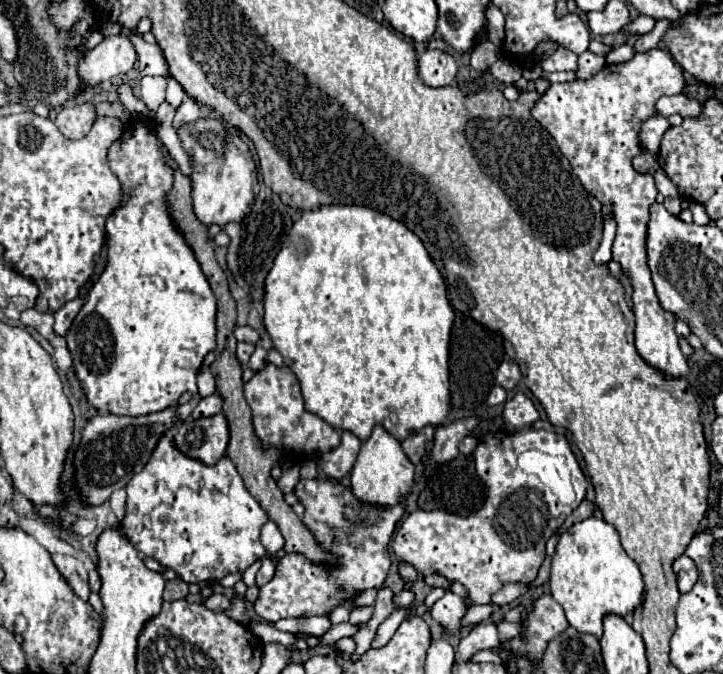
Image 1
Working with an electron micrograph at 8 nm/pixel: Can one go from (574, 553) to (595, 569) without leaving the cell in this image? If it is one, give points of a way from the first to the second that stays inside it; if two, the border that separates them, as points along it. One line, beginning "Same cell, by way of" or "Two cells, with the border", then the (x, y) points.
Same cell, by way of (581, 564)

